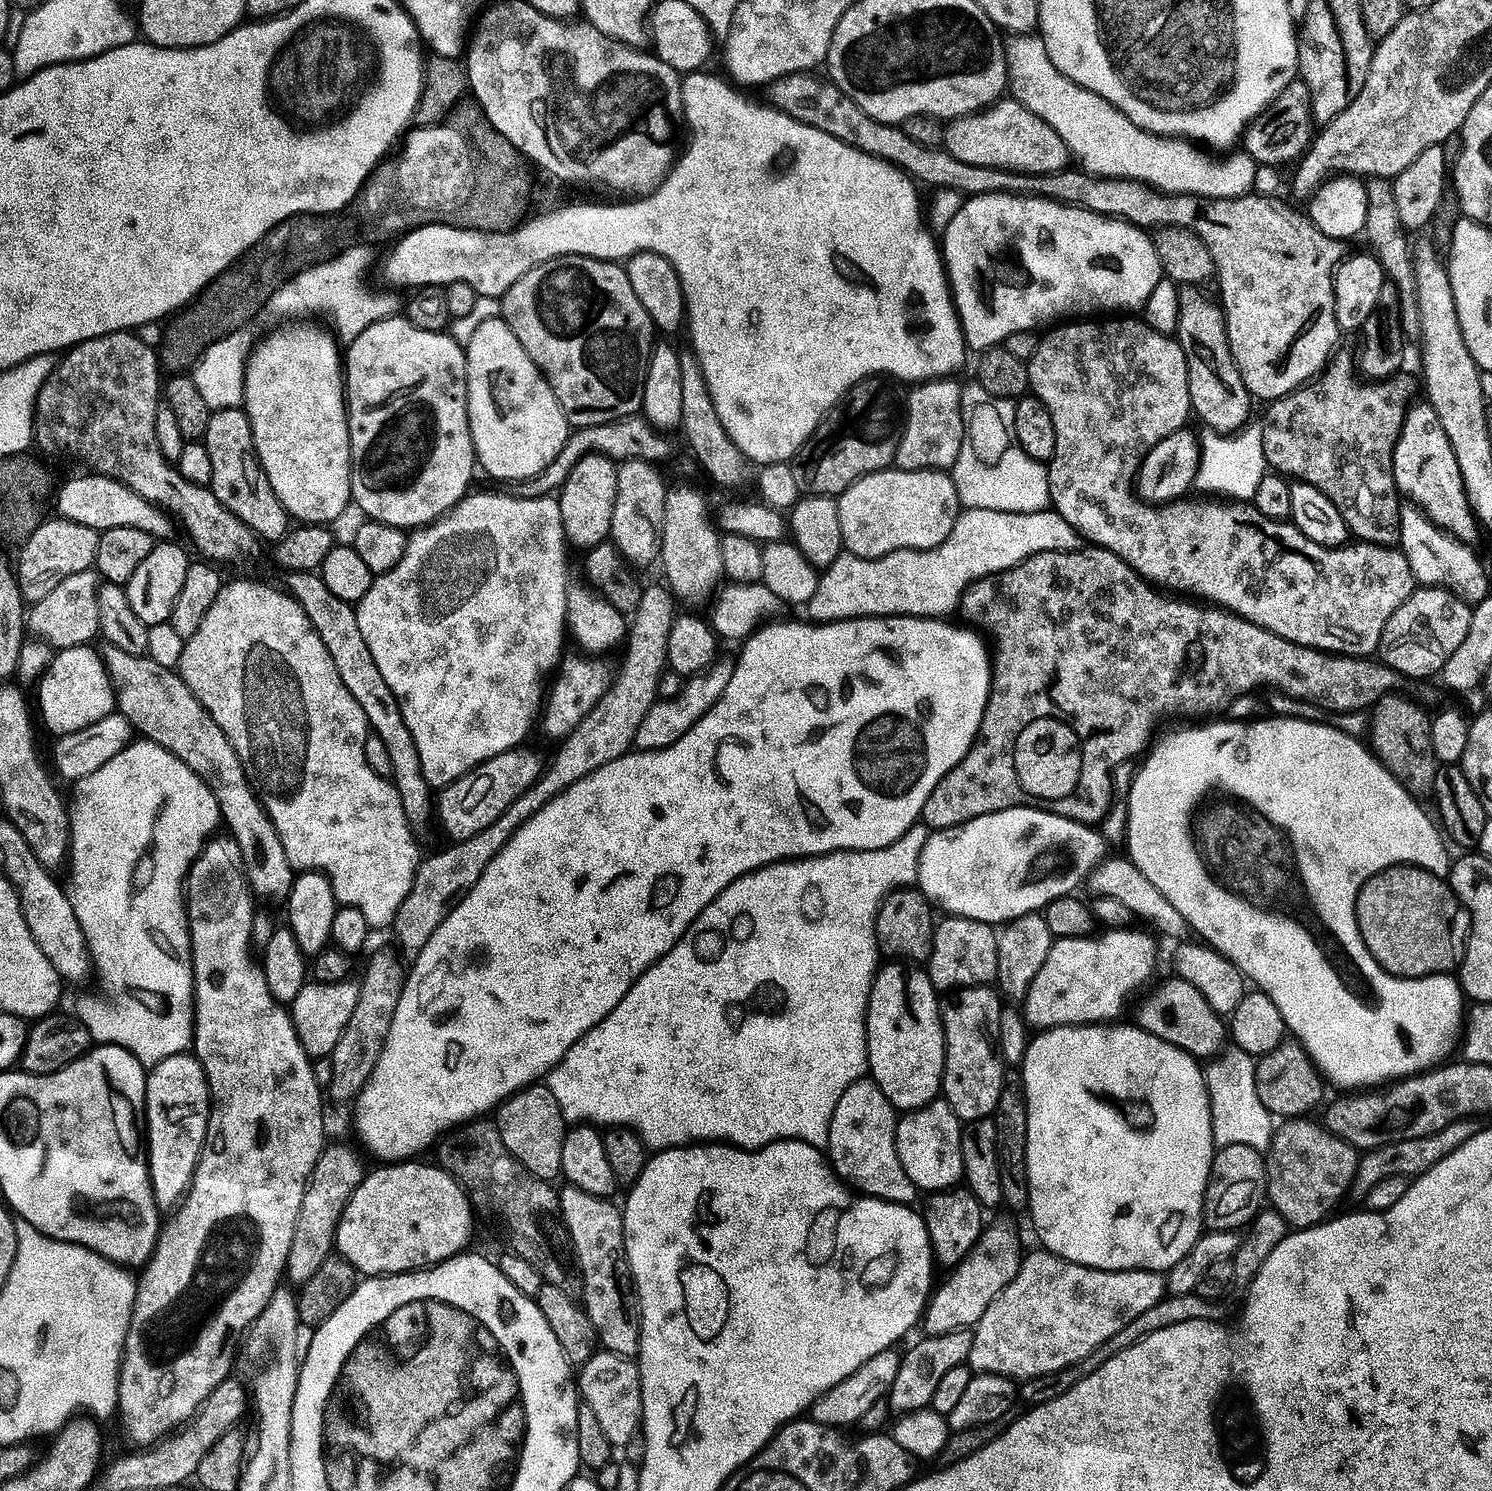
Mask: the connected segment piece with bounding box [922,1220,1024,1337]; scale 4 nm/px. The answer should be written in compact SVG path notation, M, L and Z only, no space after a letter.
M998 1220L993 1225L991 1223L974 1251L959 1267L951 1271L951 1277L933 1293L922 1317L922 1329L925 1330L923 1333L927 1337L940 1337L960 1329L970 1330L980 1324L994 1298L1020 1273L1023 1257L1015 1224L1010 1220Z

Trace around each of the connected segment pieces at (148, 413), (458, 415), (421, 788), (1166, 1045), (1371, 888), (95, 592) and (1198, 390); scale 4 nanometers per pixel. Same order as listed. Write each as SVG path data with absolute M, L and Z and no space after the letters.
M132 330L106 334L102 338L79 344L77 348L69 348L63 353L36 399L35 447L40 447L48 456L73 456L88 467L85 469L89 473L120 481L134 490L134 494L149 500L157 508L164 509L177 521L180 519L192 539L191 547L196 547L204 555L201 557L205 561L216 566L240 564L255 554L258 538L239 518L230 514L230 510L226 510L222 502L218 502L211 487L200 488L197 484L186 482L179 467L173 466L163 456L158 431L155 430L155 418L162 402L160 374L162 375L161 357L157 350L155 352L140 334Z
M397 314L390 320L383 320L370 326L370 330L358 334L357 340L347 345L343 362L350 446L352 447L352 504L360 507L369 521L403 530L426 528L437 520L444 519L473 491L472 479L475 478L476 472L478 473L478 461L474 450L474 438L470 434L470 414L468 413L468 353L463 343L459 344L454 337L448 335L447 331L420 330L403 315Z
M290 572L286 579L288 595L295 598L302 610L306 610L306 618L310 618L312 629L316 631L318 638L322 638L322 646L326 646L330 658L334 658L338 678L342 678L346 690L354 694L354 702L362 706L369 729L387 747L387 753L393 762L391 779L402 798L409 824L419 826L426 823L428 815L432 816L434 812L434 789L422 774L418 748L414 746L414 738L410 734L410 726L406 726L406 718L402 718L398 698L394 698L390 686L386 686L386 678L382 678L382 670L378 670L378 662L374 662L374 654L370 654L370 646L366 646L366 638L362 638L355 607L330 594L323 575L315 572Z
M1109 1022L1085 1024L1070 1028L1044 1030L1028 1045L1022 1065L1024 1092L1028 1095L1028 1185L1030 1198L1028 1208L1032 1212L1032 1224L1040 1235L1045 1249L1087 1268L1103 1272L1158 1272L1166 1274L1205 1235L1204 1195L1210 1182L1212 1163L1218 1151L1212 1129L1211 1098L1201 1061L1176 1045L1147 1033L1139 1026Z
M1396 865L1375 875L1364 884L1356 903L1359 932L1371 956L1387 973L1404 980L1449 973L1454 962L1452 924L1460 912L1460 903L1449 883L1425 868Z
M95 569L66 578L53 593L31 607L28 614L29 631L33 631L32 634L37 639L45 641L59 651L89 645L92 639L97 639L99 635L101 587L100 573Z
M1194 286L1181 291L1180 321L1175 330L1186 354L1192 410L1207 425L1207 429L1221 435L1233 435L1251 421L1254 399L1234 362L1223 307L1215 299L1207 300L1200 292L1203 291Z

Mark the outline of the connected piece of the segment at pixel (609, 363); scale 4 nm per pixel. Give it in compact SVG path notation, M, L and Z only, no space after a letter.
M562 256L549 264L530 270L502 298L502 318L514 330L514 338L522 342L522 350L540 367L548 379L562 410L573 429L606 426L627 416L637 415L644 406L644 391L652 350L658 343L646 306L638 302L627 271L611 260L595 260L585 256Z

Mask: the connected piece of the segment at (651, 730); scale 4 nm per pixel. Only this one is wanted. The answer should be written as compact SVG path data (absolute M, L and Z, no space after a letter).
M724 658L717 659L708 671L688 680L678 698L657 702L650 710L650 714L646 714L645 721L638 729L635 747L641 752L661 752L674 746L674 742L690 734L690 730L694 730L694 726L698 726L698 722L702 722L706 714L710 714L712 707L724 696L725 686L730 684L730 678L735 673L736 666L731 659L729 661Z

